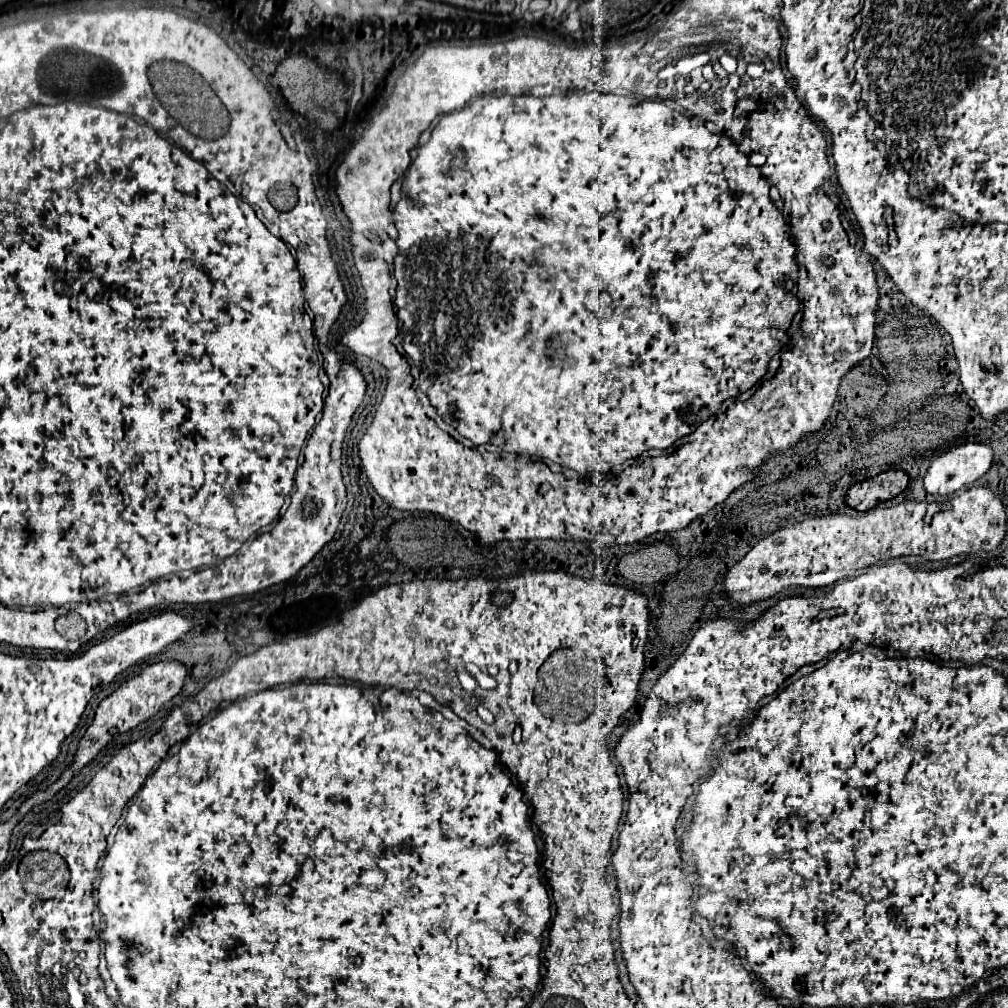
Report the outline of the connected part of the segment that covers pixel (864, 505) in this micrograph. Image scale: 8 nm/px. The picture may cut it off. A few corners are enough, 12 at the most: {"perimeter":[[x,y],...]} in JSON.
{"perimeter":[[884,471],[856,483],[846,505],[856,511],[874,509],[902,493],[904,471]]}

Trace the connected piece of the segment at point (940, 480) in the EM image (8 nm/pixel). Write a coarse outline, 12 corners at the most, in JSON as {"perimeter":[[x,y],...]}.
{"perimeter":[[964,443],[938,455],[928,495],[970,487],[992,465],[992,447]]}

